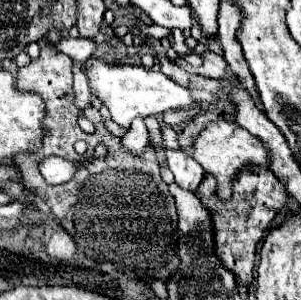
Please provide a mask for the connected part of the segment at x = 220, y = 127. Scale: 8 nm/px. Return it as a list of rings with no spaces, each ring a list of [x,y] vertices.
[[[213,121],[209,123],[195,139],[193,139],[193,159],[203,167],[205,173],[213,175],[217,179],[217,197],[227,201],[231,197],[231,179],[237,169],[249,165],[249,163],[259,163],[267,165],[267,149],[261,147],[261,141],[255,141],[249,131],[241,129],[239,125],[233,125],[231,121]]]

